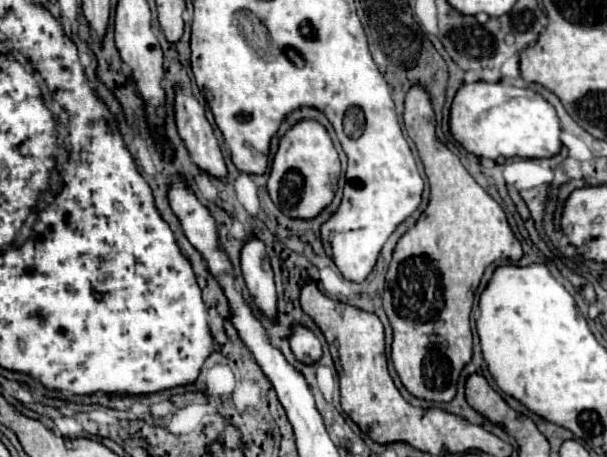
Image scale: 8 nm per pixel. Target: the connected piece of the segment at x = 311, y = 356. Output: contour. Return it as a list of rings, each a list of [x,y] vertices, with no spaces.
[[[293,324],[289,342],[291,342],[291,350],[297,356],[297,360],[305,364],[313,364],[321,358],[321,342],[307,326]]]

